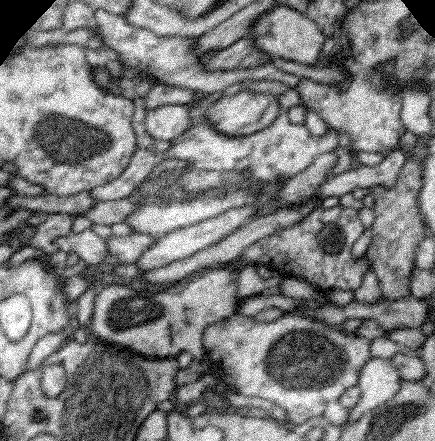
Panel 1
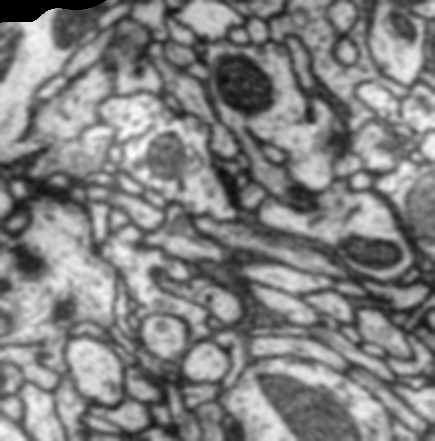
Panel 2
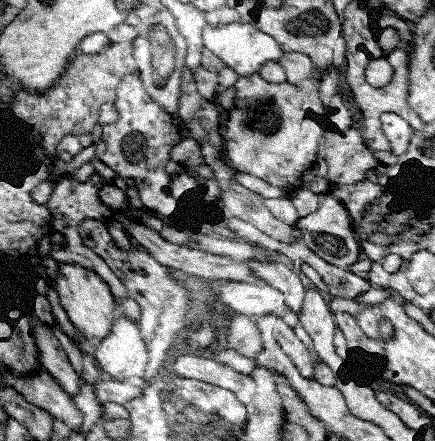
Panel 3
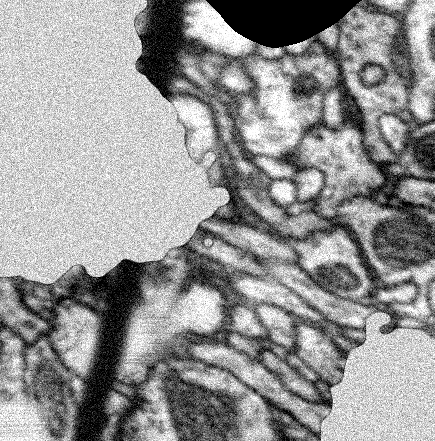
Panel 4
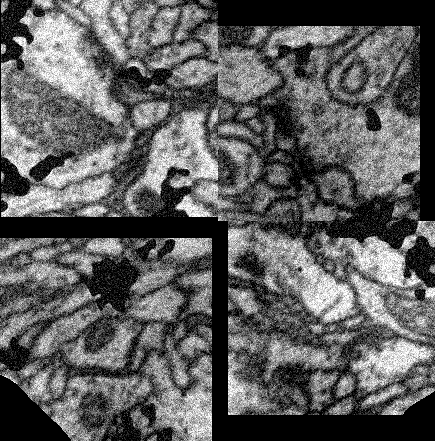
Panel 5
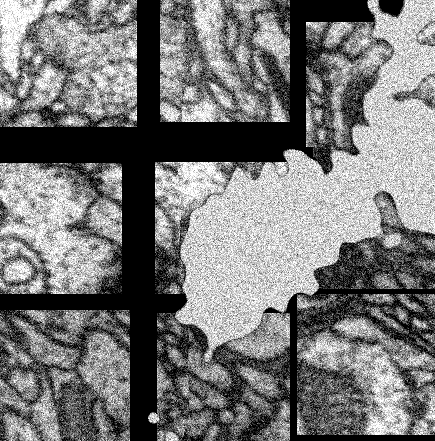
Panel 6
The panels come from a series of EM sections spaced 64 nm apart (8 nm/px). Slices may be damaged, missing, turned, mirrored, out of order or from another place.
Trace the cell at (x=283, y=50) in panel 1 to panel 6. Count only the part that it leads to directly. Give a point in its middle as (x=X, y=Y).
(x=111, y=373)

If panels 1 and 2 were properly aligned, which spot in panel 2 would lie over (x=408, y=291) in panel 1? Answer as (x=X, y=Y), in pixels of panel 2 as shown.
(x=102, y=63)

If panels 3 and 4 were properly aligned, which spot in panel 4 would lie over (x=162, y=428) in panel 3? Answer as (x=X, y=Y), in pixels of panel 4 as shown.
(x=162, y=404)

